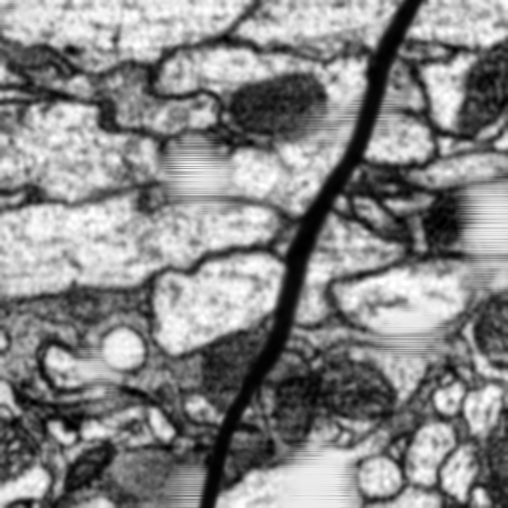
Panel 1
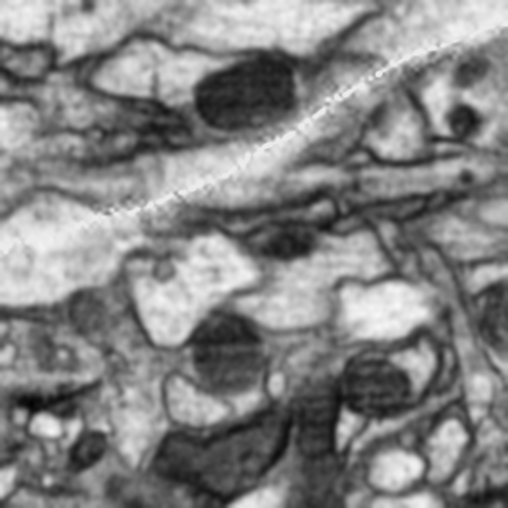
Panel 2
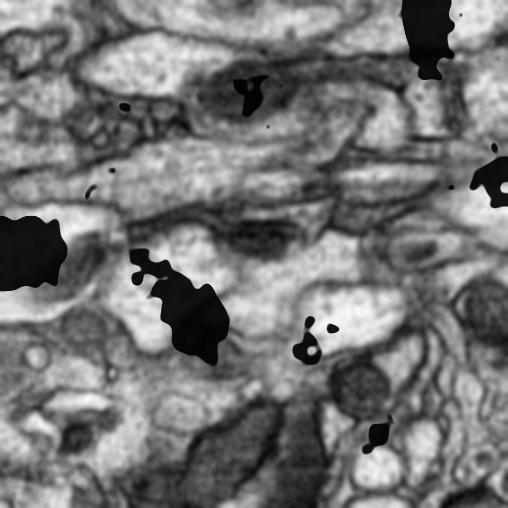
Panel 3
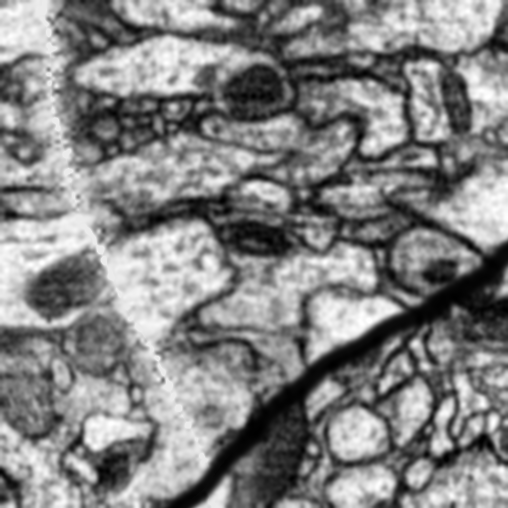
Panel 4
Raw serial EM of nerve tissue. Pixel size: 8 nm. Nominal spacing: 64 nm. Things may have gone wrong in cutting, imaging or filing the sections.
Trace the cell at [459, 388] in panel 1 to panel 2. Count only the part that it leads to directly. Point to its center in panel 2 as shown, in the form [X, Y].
[489, 440]

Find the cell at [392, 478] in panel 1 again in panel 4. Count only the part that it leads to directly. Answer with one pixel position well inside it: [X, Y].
[355, 436]

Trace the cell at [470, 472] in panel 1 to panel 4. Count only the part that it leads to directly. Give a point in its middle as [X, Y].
[418, 475]

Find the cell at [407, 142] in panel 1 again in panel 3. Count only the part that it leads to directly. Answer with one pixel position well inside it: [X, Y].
[386, 129]

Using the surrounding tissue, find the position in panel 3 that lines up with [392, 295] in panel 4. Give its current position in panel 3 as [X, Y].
[368, 282]

